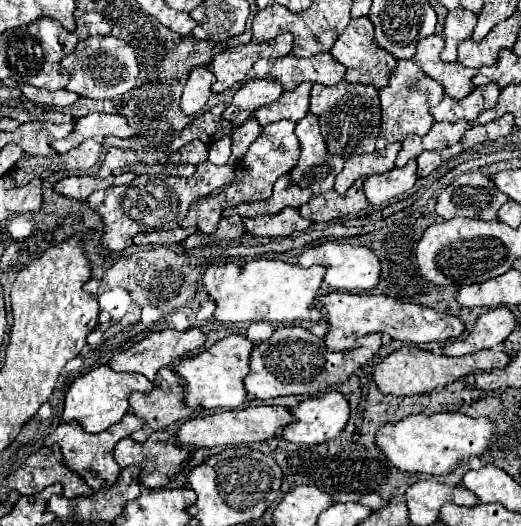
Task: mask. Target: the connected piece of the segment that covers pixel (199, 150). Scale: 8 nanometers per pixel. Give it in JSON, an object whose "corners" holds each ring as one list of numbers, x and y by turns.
{"corners":[[200,140,196,142,190,142,190,144,186,144,184,148,180,148,174,156,172,156,172,160,176,162,176,164,200,164,200,162,204,162,206,160,206,154,208,154,208,146,206,144,200,144]]}

